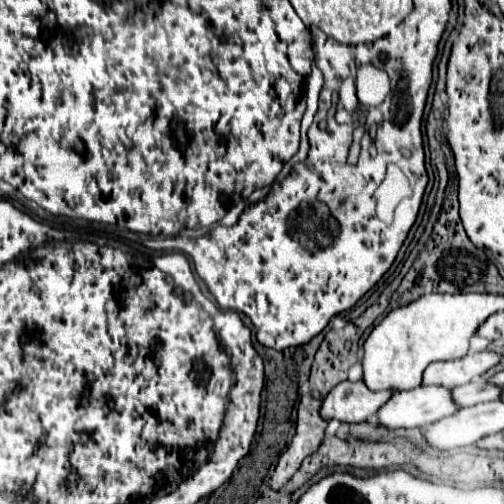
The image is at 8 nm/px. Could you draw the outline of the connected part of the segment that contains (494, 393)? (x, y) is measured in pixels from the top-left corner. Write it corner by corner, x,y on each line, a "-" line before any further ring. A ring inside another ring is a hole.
471,381
467,385
455,387
453,391
453,401
457,401
457,407
473,407
477,403
485,403
485,401
495,401
501,395
501,389
487,383
487,381

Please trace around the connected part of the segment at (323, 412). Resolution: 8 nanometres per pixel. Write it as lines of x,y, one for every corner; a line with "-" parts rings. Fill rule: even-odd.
343,381
325,397
319,415
325,421
337,419
341,423
363,423
373,417
391,395
391,391
371,391
363,381

